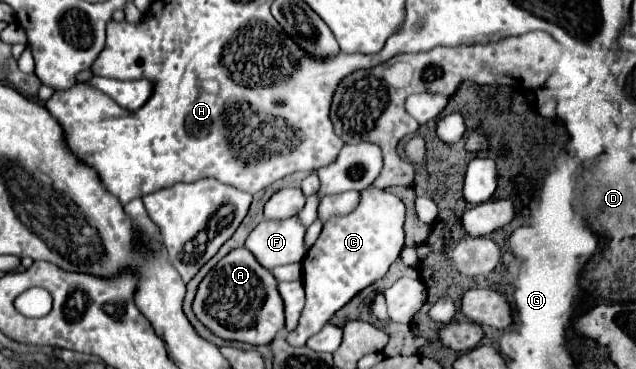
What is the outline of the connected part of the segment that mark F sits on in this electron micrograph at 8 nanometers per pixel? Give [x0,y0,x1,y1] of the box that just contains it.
[245,216,307,270]

